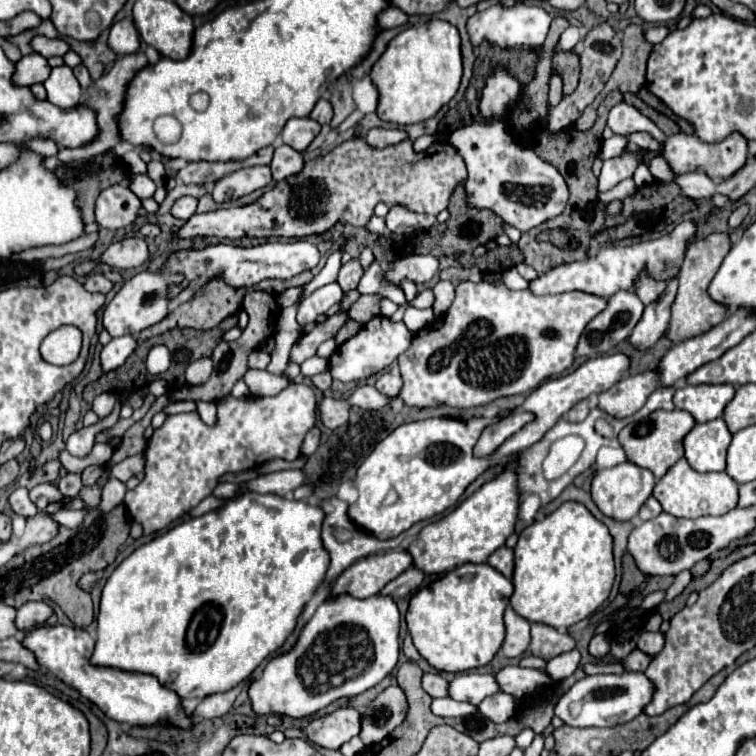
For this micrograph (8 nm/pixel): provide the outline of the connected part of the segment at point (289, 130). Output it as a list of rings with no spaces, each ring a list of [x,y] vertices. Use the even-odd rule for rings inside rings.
[[[292,117],[282,131],[282,141],[296,151],[304,151],[320,131],[320,123],[310,117]]]

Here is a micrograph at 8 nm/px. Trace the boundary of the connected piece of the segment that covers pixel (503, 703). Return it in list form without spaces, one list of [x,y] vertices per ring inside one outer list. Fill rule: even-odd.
[[[494,693],[490,697],[486,697],[478,711],[484,715],[484,717],[490,717],[490,721],[494,723],[502,723],[506,721],[506,717],[510,717],[510,713],[514,713],[514,709],[518,707],[518,699],[516,697],[510,697],[508,693]]]

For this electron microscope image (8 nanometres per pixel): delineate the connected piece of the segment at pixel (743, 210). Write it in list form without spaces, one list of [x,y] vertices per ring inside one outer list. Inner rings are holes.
[[[745,204],[739,205],[737,208],[733,210],[731,213],[729,219],[728,219],[728,224],[730,227],[733,227],[735,225],[741,225],[745,217],[747,216],[749,212],[749,207]]]

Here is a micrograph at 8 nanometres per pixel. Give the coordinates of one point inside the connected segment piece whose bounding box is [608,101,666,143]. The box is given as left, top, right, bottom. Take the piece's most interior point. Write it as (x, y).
(623, 118)

